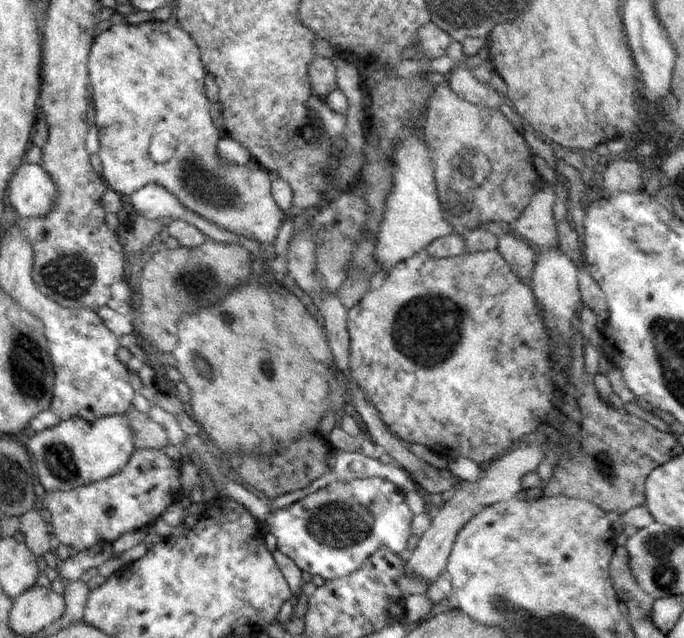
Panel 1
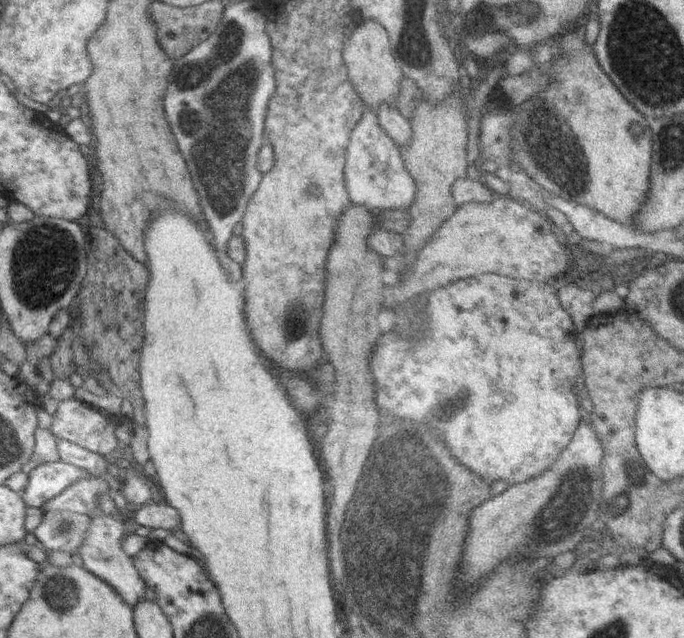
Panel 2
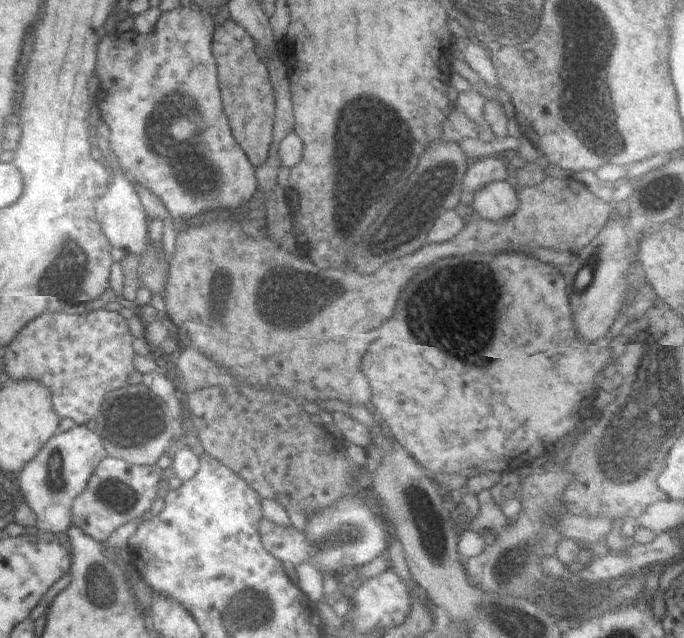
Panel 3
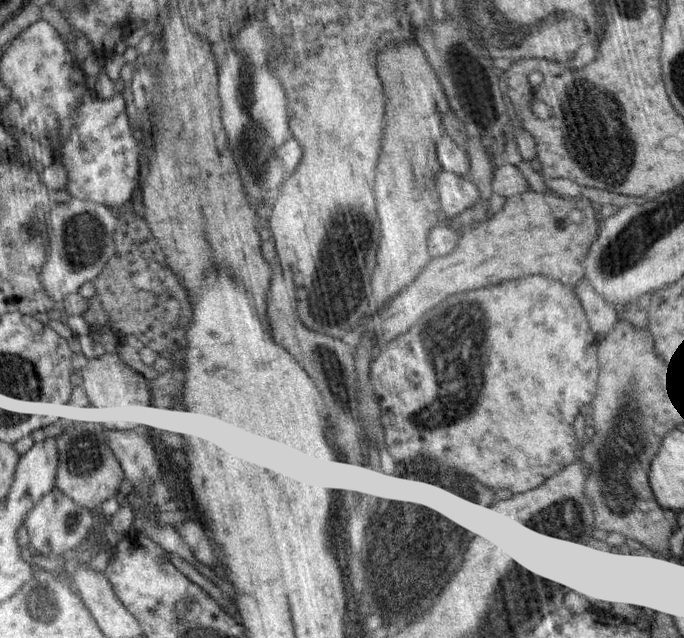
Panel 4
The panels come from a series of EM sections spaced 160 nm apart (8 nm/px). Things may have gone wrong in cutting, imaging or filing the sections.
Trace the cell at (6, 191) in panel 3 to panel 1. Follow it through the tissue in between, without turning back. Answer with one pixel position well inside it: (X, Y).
(32, 189)

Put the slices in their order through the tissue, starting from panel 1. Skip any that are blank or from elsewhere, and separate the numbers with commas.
1, 3, 4, 2

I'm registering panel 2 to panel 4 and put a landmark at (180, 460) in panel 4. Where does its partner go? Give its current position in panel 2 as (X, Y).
(167, 468)

